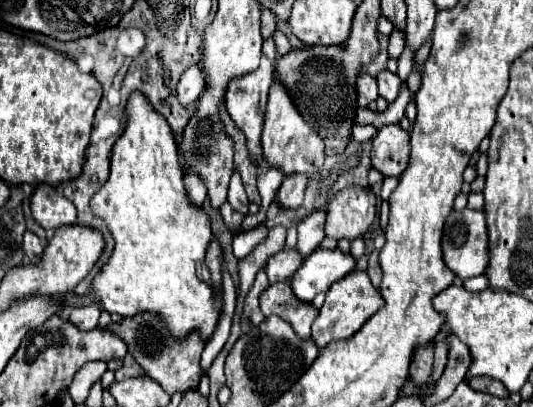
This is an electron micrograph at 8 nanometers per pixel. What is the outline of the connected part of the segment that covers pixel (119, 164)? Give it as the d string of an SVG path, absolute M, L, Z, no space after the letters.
M132 93L126 105L126 131L114 145L110 177L90 201L94 215L108 225L116 247L108 265L104 265L102 273L96 277L92 293L88 297L68 297L64 309L74 309L82 303L98 303L104 311L122 317L150 313L162 319L170 337L176 341L186 339L190 333L198 333L202 341L212 339L222 317L222 295L214 295L210 269L206 265L206 251L212 237L210 217L188 199L182 177L184 171L178 161L178 145L174 135L170 135L170 127L166 127L162 115L156 115L142 93Z

